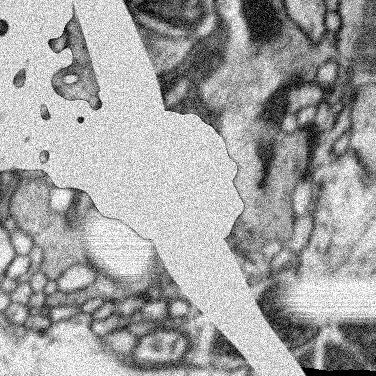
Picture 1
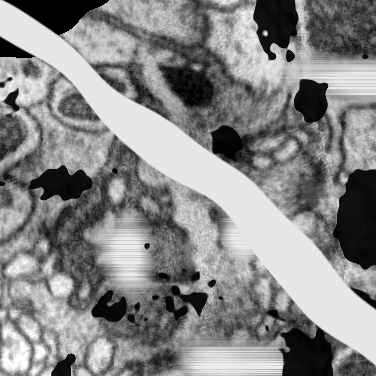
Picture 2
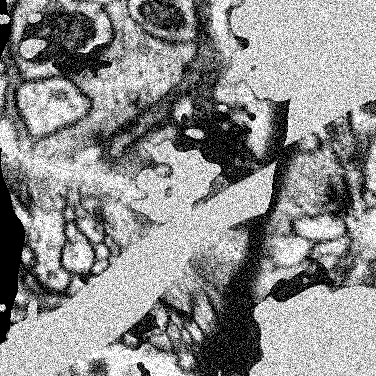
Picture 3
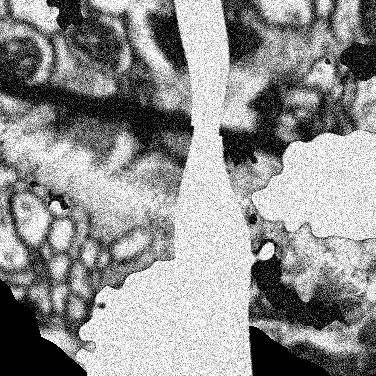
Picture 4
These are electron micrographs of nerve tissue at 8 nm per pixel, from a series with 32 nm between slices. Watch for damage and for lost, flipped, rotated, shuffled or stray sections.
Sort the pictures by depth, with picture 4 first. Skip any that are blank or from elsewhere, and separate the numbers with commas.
4, 1, 2, 3

